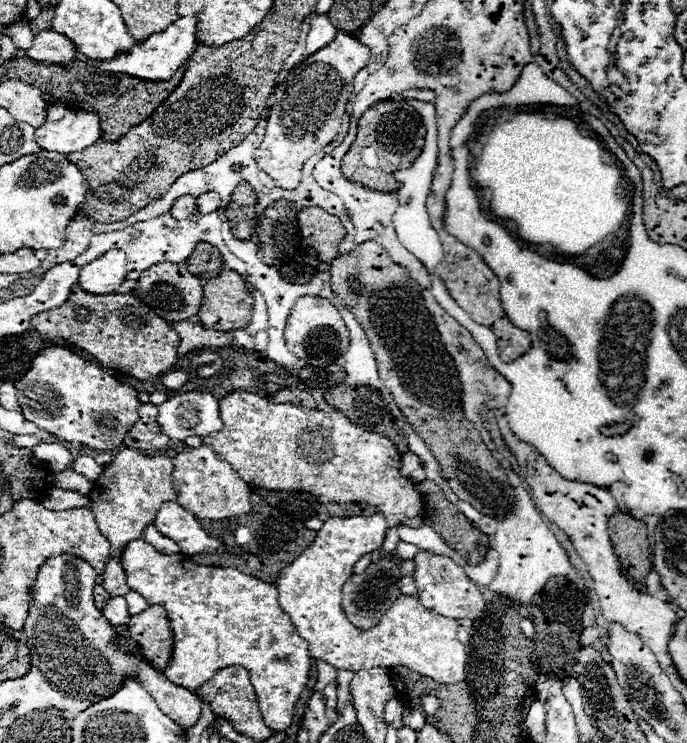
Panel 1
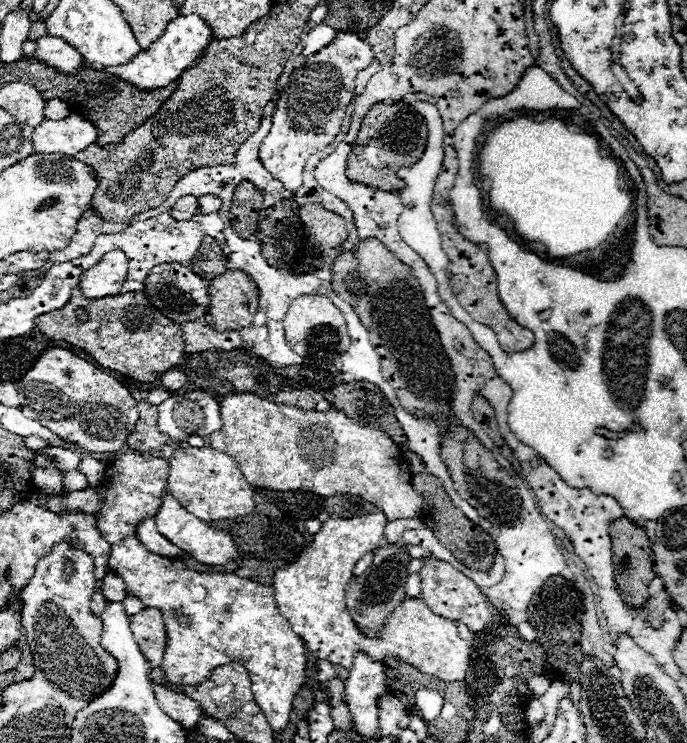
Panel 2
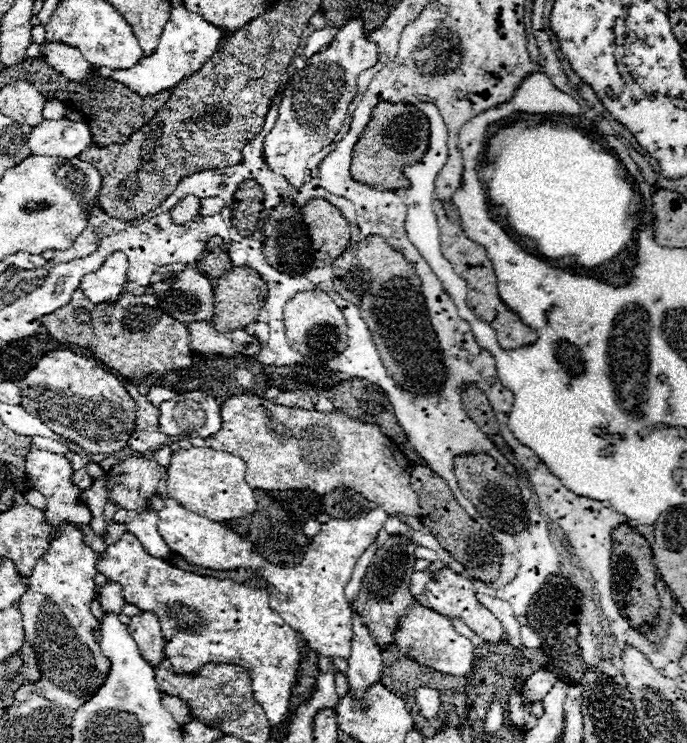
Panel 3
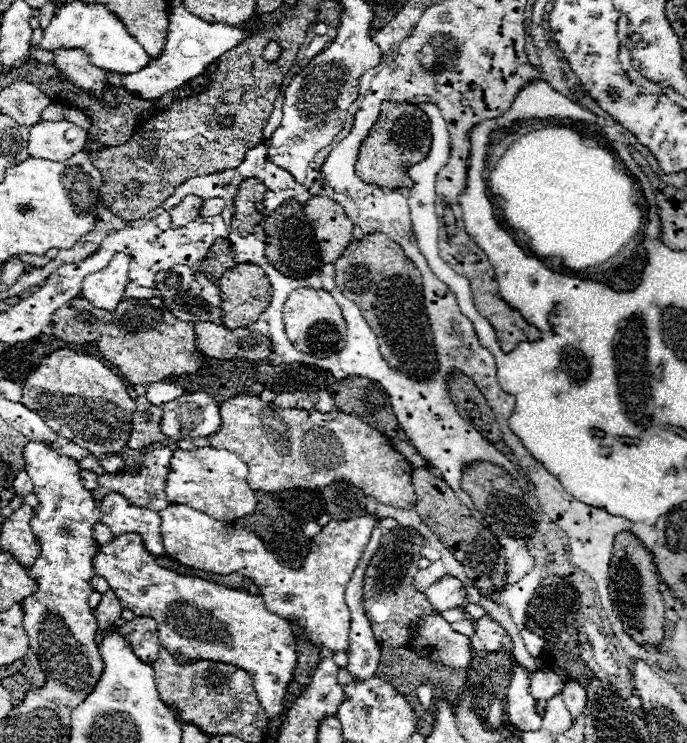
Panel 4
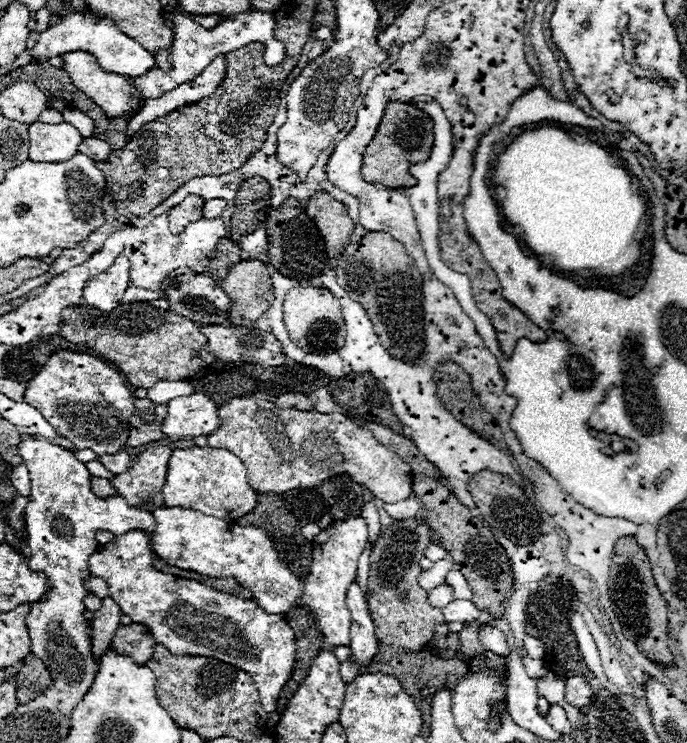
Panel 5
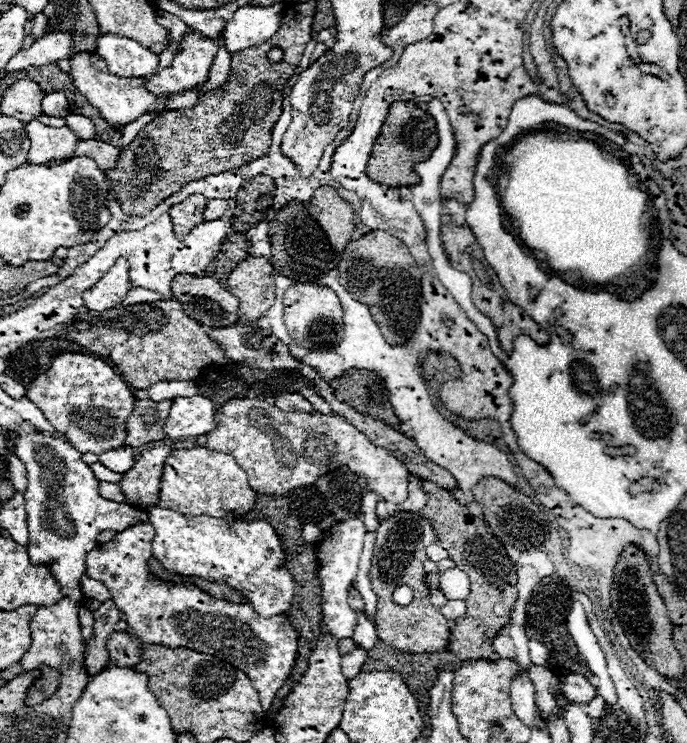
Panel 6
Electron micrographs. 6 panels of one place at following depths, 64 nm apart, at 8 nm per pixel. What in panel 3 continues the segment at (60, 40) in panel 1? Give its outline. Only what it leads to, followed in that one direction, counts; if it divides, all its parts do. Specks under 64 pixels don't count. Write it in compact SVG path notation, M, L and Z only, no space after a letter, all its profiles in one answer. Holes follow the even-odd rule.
M42 42L40 52L44 56L44 62L48 62L48 66L54 66L54 70L60 70L60 74L76 82L86 80L86 74L94 70L92 64L84 60L80 50L66 46L62 42Z

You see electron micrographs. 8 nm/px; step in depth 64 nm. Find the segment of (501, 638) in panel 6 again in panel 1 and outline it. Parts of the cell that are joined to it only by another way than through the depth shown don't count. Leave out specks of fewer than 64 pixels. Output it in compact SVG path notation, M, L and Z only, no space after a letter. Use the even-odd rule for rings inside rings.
M420 550L412 560L416 564L412 572L412 578L416 582L416 596L420 598L422 606L428 612L448 616L448 618L470 618L470 620L476 620L484 612L482 594L452 558L438 556L428 550Z

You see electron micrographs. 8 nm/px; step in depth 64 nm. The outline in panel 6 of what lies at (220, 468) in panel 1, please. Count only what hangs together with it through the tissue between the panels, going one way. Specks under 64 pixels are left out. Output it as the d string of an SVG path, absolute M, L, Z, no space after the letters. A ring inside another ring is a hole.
M194 446L190 450L174 450L164 462L160 486L158 506L172 508L182 514L208 514L214 518L234 520L246 514L256 502L256 492L248 486L248 476L236 458L202 446Z

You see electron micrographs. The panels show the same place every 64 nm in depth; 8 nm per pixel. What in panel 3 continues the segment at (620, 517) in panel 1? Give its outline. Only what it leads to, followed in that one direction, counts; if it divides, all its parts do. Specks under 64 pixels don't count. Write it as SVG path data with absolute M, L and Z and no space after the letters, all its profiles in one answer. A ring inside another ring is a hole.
M620 524L618 528L612 530L612 542L614 542L614 552L612 552L612 580L614 580L614 592L618 606L622 614L628 616L630 624L638 628L642 622L652 622L656 612L658 612L658 594L654 588L656 582L656 568L652 564L652 550L650 544L644 536L640 536L632 526Z

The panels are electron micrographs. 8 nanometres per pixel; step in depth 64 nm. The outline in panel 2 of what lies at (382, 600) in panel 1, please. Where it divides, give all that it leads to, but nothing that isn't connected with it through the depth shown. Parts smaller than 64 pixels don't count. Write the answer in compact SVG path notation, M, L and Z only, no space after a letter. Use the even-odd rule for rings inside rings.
M394 544L394 546L382 546L376 548L374 552L374 562L372 566L360 574L358 578L352 578L346 584L344 590L344 598L346 598L346 608L350 612L350 616L354 618L354 624L366 634L366 636L376 636L378 630L382 630L388 614L396 608L398 602L402 602L406 598L404 594L404 582L408 578L406 566L412 558L406 554L402 544Z

